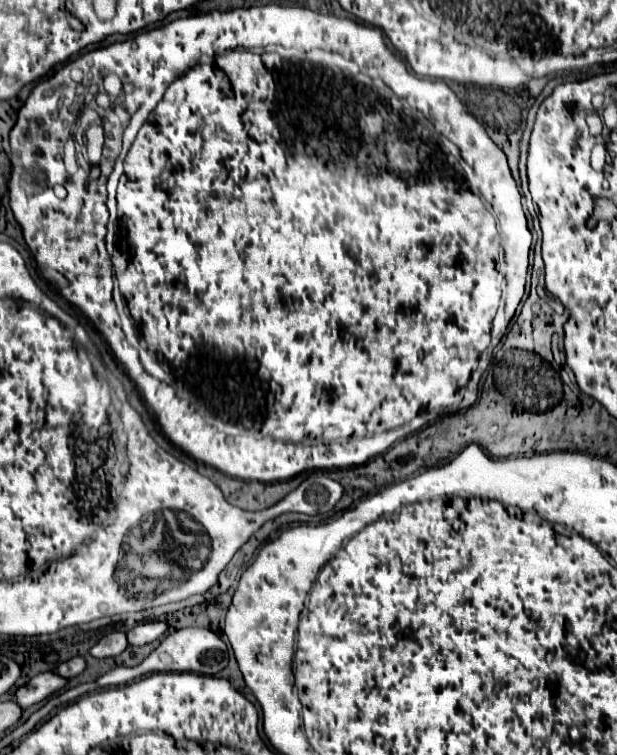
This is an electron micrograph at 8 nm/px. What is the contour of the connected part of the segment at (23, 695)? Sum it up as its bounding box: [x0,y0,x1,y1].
[15,672,67,710]

